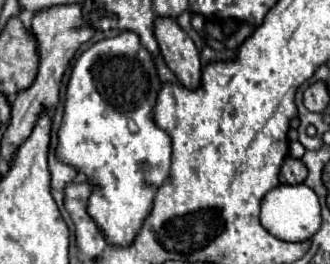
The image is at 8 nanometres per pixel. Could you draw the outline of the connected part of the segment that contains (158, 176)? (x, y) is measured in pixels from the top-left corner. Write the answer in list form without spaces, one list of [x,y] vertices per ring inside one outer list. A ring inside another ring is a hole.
[[[122,31],[116,37],[94,43],[80,55],[68,81],[56,153],[62,163],[74,165],[78,171],[86,173],[92,183],[98,185],[98,189],[88,199],[88,213],[98,223],[106,239],[118,247],[126,247],[134,241],[136,233],[142,227],[142,221],[152,209],[154,191],[158,191],[158,187],[170,173],[170,137],[152,119],[158,91],[160,79],[154,61],[150,53],[140,45],[138,35],[132,31]],[[142,167],[146,167],[148,171],[142,173]]]

